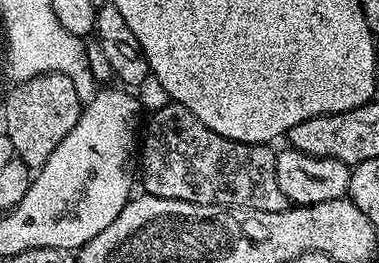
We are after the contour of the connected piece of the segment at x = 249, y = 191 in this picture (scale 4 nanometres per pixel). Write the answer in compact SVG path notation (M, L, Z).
M169 100L167 104L149 119L148 130L142 133L142 144L138 149L138 181L144 184L144 193L162 199L182 199L195 205L226 205L229 209L283 211L289 208L290 202L282 195L282 187L278 187L277 150L271 144L255 145L226 139L218 135L218 131L210 131L198 115L177 101Z

